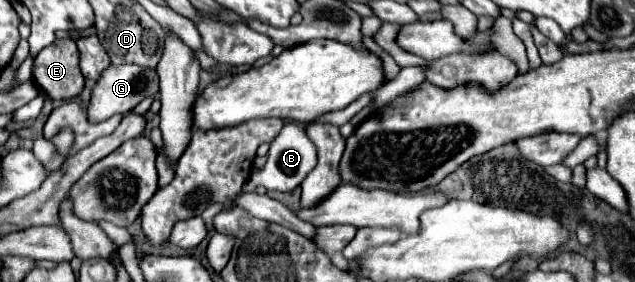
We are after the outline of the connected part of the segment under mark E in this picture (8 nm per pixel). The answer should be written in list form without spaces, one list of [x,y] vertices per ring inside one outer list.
[[[57,39],[39,51],[33,67],[35,83],[51,99],[73,99],[83,91],[85,79],[79,69],[79,51],[73,39]]]

